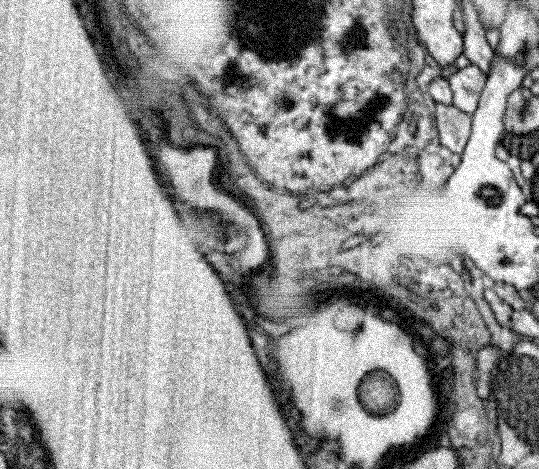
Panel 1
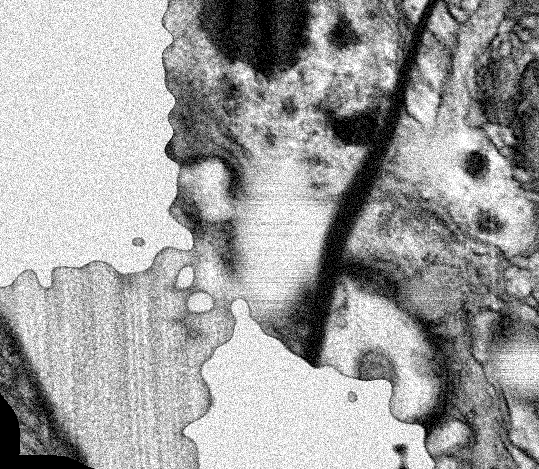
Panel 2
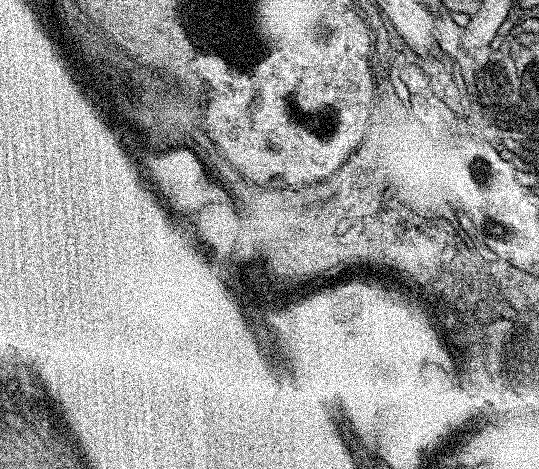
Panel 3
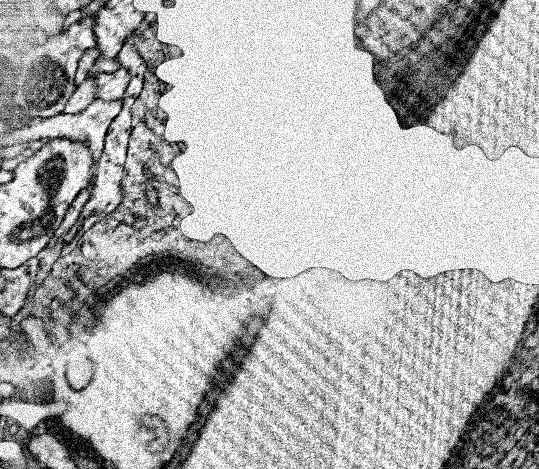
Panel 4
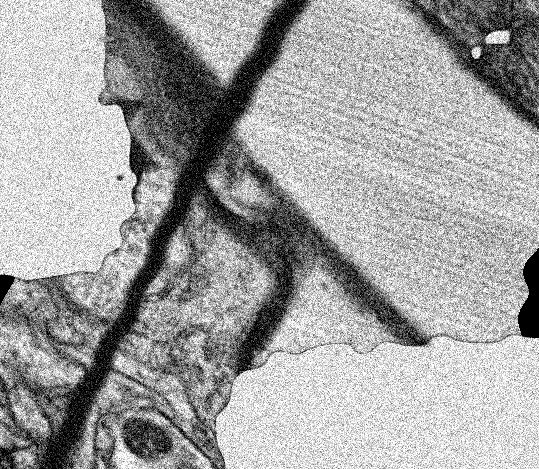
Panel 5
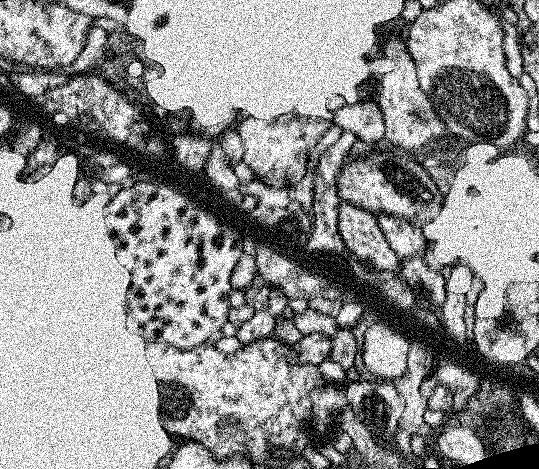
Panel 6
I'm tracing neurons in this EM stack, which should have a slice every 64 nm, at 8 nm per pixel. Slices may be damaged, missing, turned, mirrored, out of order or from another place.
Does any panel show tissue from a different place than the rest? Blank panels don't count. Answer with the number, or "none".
6

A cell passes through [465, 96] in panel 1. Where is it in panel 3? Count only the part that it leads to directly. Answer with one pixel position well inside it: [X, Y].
[443, 84]

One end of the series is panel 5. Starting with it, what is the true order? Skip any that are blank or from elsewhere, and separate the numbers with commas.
5, 4, 3, 2, 1

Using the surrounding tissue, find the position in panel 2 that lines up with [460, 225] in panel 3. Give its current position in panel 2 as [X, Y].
[451, 218]

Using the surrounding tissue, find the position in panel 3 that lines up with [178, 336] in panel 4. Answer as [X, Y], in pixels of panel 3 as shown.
[334, 335]

